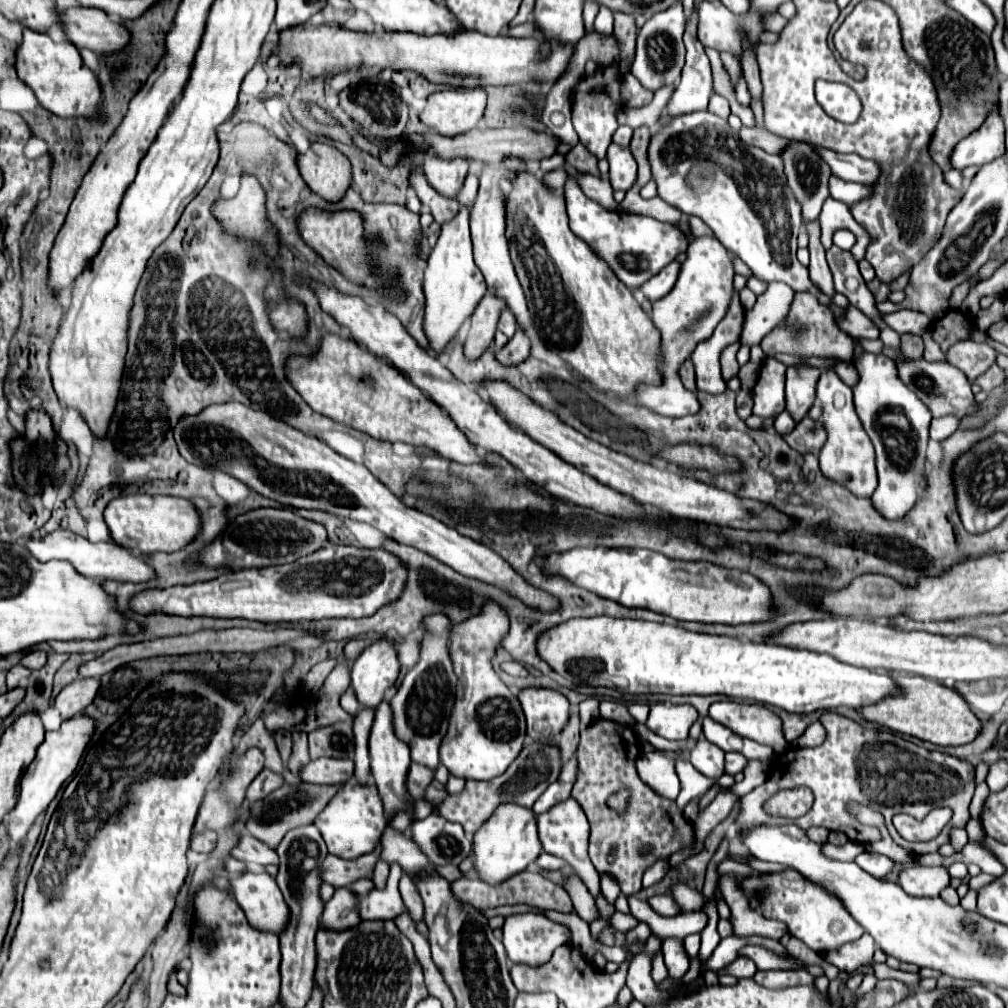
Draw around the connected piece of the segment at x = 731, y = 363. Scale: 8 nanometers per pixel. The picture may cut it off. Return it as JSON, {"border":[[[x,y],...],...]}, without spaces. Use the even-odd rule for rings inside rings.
{"border":[[[736,342],[728,345],[722,355],[720,355],[720,367],[722,367],[722,377],[724,381],[728,381],[730,377],[738,375],[738,361],[736,359],[736,354],[740,348],[740,343]]]}

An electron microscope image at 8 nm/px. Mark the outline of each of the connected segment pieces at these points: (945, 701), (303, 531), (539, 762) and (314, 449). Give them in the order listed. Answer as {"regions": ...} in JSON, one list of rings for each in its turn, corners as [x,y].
{"regions":[[[[890,677],[898,687],[902,687],[904,695],[894,695],[890,699],[882,699],[882,703],[874,703],[874,707],[858,709],[864,721],[878,723],[886,729],[912,735],[934,745],[964,745],[978,735],[980,719],[968,709],[968,703],[954,689],[926,677]]],[[[256,509],[236,517],[218,535],[218,539],[200,553],[200,561],[210,567],[228,565],[232,569],[268,567],[294,563],[298,557],[310,555],[324,547],[328,541],[326,529],[314,521],[308,521],[288,509]]],[[[530,743],[526,745],[514,763],[492,781],[468,781],[466,789],[458,795],[448,795],[448,799],[438,807],[438,815],[448,821],[460,823],[468,835],[474,835],[476,829],[494,813],[500,803],[518,803],[524,807],[532,807],[534,801],[546,791],[546,787],[558,779],[562,771],[562,759],[558,751],[558,743]]],[[[236,401],[210,405],[196,417],[182,417],[174,427],[174,439],[180,455],[188,463],[228,473],[268,499],[282,505],[322,509],[340,517],[364,521],[398,543],[426,551],[466,577],[502,587],[506,593],[520,597],[530,607],[552,611],[558,605],[552,595],[528,585],[500,555],[494,555],[490,547],[464,537],[438,519],[402,503],[362,463],[342,457],[320,439],[304,435],[302,431],[286,425],[282,419],[254,411]]]]}

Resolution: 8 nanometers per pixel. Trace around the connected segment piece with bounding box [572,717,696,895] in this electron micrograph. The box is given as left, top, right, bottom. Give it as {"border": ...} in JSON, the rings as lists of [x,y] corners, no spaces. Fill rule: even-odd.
{"border":[[[602,717],[588,725],[582,731],[576,751],[578,777],[572,787],[572,799],[578,801],[590,821],[590,859],[600,873],[606,871],[618,879],[624,895],[636,895],[642,889],[642,875],[650,865],[658,861],[670,863],[670,857],[676,851],[692,849],[696,845],[692,823],[684,819],[684,813],[676,801],[662,799],[662,795],[650,791],[650,787],[638,779],[634,763],[640,755],[640,749],[636,743],[636,733],[626,725]],[[618,791],[628,791],[630,795],[630,799],[626,799],[626,811],[622,815],[618,815],[618,811],[610,811],[606,805],[608,797]],[[644,845],[652,847],[646,857],[640,855],[640,849]],[[612,847],[616,847],[616,855],[610,861],[608,853]]]}

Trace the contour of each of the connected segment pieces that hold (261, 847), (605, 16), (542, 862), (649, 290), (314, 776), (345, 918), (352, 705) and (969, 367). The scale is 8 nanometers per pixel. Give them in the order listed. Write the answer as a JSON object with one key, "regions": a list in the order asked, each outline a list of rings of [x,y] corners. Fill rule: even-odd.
{"regions":[[[[246,831],[240,837],[240,843],[232,849],[232,857],[252,865],[278,865],[278,853],[272,847],[266,847],[266,843],[258,843],[252,835],[246,835]]],[[[600,7],[598,15],[596,15],[596,21],[594,21],[594,29],[604,33],[604,35],[610,35],[612,33],[612,25],[614,25],[614,17],[610,13],[608,7]]],[[[540,853],[540,857],[536,859],[536,865],[544,867],[544,869],[564,869],[566,867],[566,861],[564,859],[558,859],[550,853]]],[[[678,261],[666,265],[658,275],[654,275],[654,279],[650,279],[648,283],[644,283],[644,285],[640,287],[640,291],[642,291],[644,297],[648,297],[650,301],[662,299],[662,295],[666,295],[666,293],[674,287],[674,283],[676,283],[676,279],[678,279],[678,271],[680,271],[680,263],[678,263]]],[[[326,757],[310,761],[300,773],[302,781],[322,783],[322,785],[346,783],[352,777],[354,777],[354,761],[350,761],[350,759],[326,759]]],[[[340,887],[336,889],[334,897],[324,905],[324,915],[322,915],[322,927],[324,929],[350,929],[356,927],[362,917],[358,915],[356,907],[356,893],[350,891],[350,887]]],[[[348,687],[348,691],[342,695],[342,707],[350,713],[350,715],[356,715],[356,711],[360,709],[360,703],[354,699],[356,695],[354,695],[354,689],[352,687]]],[[[976,341],[958,343],[946,353],[948,361],[954,367],[962,369],[968,379],[976,379],[978,375],[988,371],[990,365],[996,361],[996,355],[998,351],[994,347],[990,347],[988,343],[976,343]]]]}

